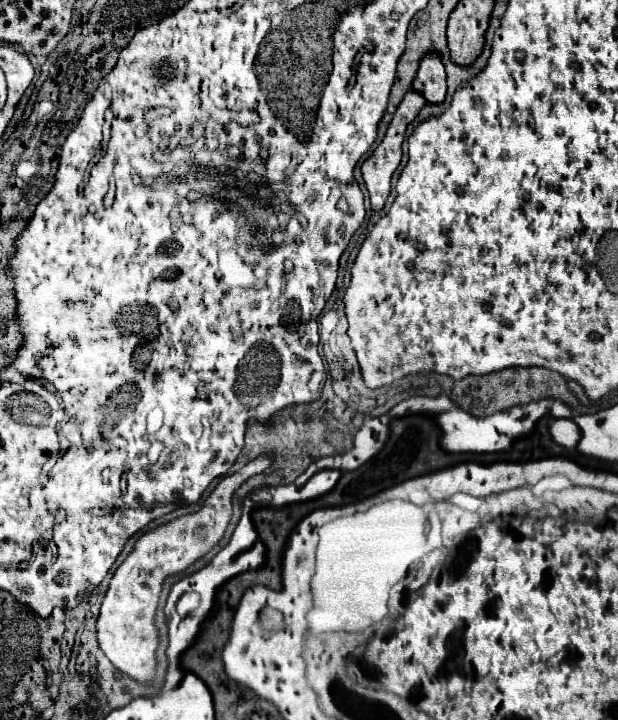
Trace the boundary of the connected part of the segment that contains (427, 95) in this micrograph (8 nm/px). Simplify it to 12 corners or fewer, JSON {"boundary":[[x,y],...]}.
{"boundary":[[437,54],[421,60],[413,90],[431,104],[447,92],[445,66]]}

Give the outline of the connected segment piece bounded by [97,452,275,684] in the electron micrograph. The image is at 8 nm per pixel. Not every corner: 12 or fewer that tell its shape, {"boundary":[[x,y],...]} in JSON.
{"boundary":[[273,464],[225,476],[195,514],[143,534],[97,618],[101,652],[155,680],[155,610],[167,576],[225,534],[233,492]]}

